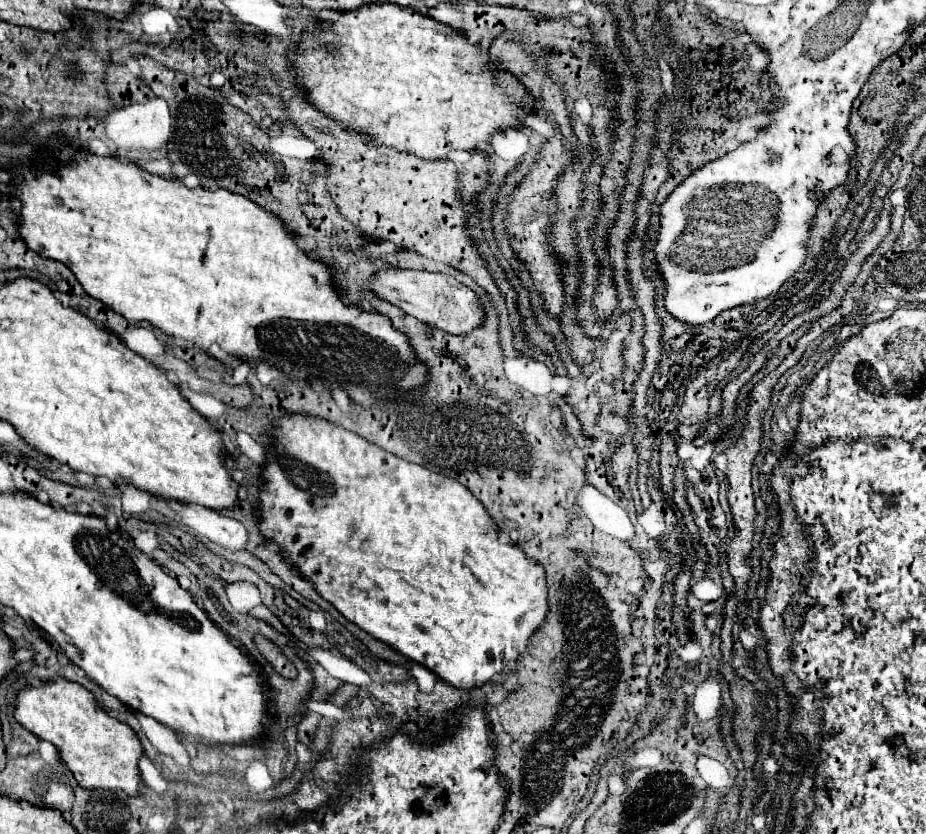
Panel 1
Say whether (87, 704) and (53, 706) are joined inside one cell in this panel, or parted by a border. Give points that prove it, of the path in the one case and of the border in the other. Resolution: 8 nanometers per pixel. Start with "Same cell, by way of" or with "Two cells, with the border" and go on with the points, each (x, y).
Same cell, by way of (71, 695)

